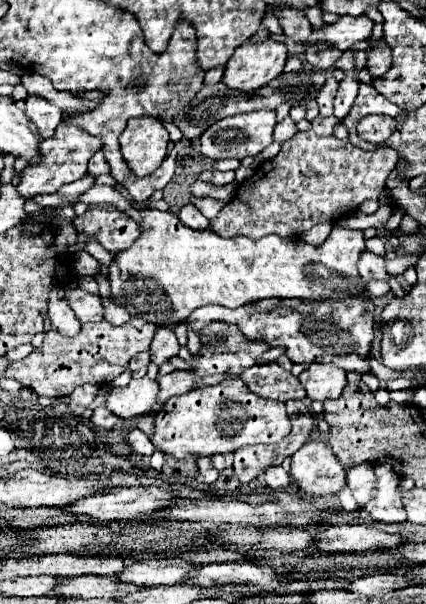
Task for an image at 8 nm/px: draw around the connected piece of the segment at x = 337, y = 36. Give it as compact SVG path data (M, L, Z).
M342 16L338 22L326 24L322 30L312 32L312 36L306 40L304 46L322 40L334 48L346 50L352 44L366 40L372 34L372 30L374 30L374 20L370 20L368 16Z

